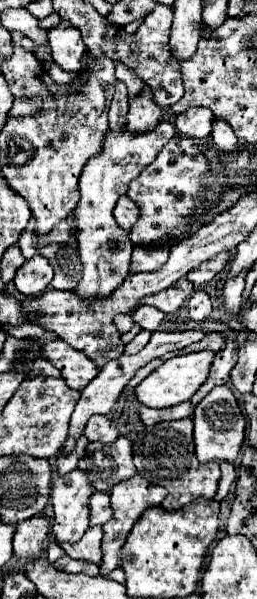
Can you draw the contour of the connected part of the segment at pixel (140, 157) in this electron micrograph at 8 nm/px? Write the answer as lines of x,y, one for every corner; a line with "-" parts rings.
161,120
155,130
145,134
131,134
127,130
109,130
103,140
103,148
95,158
89,158
87,166
79,178
79,192
81,198
77,208
73,210
75,216
75,238
83,262
83,278
77,286
77,294
83,298
101,298
109,296
127,276
129,276
129,262
133,252
133,242
125,230
121,230
113,218
113,206
121,194
127,192
127,186
133,178
141,174
149,162
153,162
159,150
173,138
177,128
169,120

